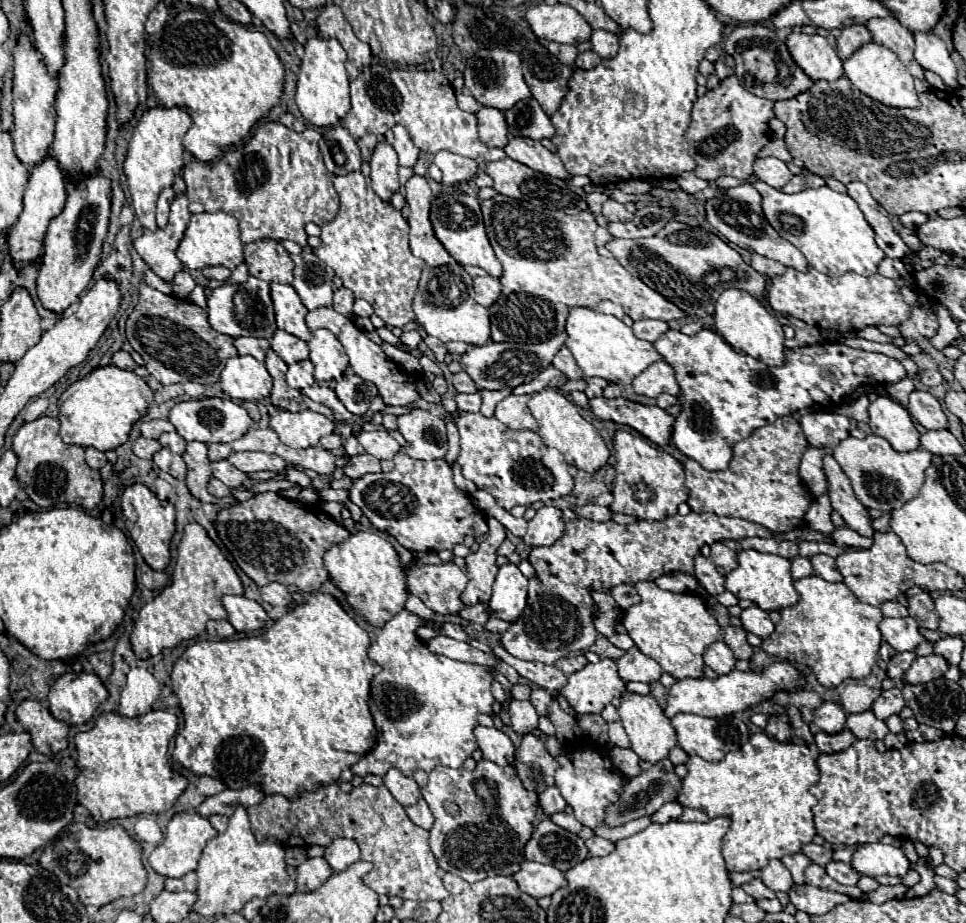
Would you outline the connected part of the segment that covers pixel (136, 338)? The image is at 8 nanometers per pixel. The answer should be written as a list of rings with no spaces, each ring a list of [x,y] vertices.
[[[144,282],[140,286],[140,300],[126,320],[126,338],[144,358],[148,372],[162,384],[214,384],[220,380],[226,360],[236,356],[234,338],[216,332],[208,322],[206,310],[186,298],[166,296]]]

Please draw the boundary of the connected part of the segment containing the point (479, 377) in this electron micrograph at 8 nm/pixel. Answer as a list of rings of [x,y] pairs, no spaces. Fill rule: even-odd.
[[[558,334],[546,342],[540,344],[520,344],[520,348],[516,344],[510,342],[486,342],[482,346],[470,346],[466,350],[466,354],[462,354],[460,364],[462,370],[474,380],[474,384],[478,388],[486,388],[486,390],[502,390],[506,386],[520,386],[526,382],[532,382],[542,370],[546,370],[556,354],[556,350],[560,350],[560,346],[564,346],[566,334]]]

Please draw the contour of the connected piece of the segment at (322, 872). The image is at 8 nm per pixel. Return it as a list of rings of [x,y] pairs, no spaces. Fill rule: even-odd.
[[[308,858],[298,866],[296,876],[296,890],[308,892],[320,888],[328,878],[332,876],[332,868],[326,862],[326,858]]]

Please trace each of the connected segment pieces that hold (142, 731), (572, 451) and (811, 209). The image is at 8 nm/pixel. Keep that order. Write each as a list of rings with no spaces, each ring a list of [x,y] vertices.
[[[150,710],[136,718],[102,712],[92,730],[74,736],[80,766],[80,776],[76,778],[78,802],[94,820],[158,814],[172,808],[188,786],[188,778],[176,774],[168,760],[168,744],[176,730],[178,718],[168,710]]]
[[[554,388],[540,390],[540,392],[532,394],[532,398],[528,402],[528,408],[530,408],[532,416],[540,424],[538,434],[542,436],[544,444],[560,450],[568,464],[572,464],[572,466],[576,466],[580,470],[586,470],[586,472],[596,472],[598,468],[602,468],[608,462],[610,452],[608,452],[602,436],[598,434],[598,430],[590,422],[586,422],[580,416],[576,404],[572,404],[564,394],[560,394]]]
[[[756,182],[754,188],[762,194],[762,208],[768,224],[784,240],[794,244],[818,272],[828,276],[842,276],[844,272],[872,276],[880,260],[886,258],[884,250],[874,240],[874,228],[848,194],[834,192],[828,186],[808,188],[796,194],[784,194],[764,182]]]

